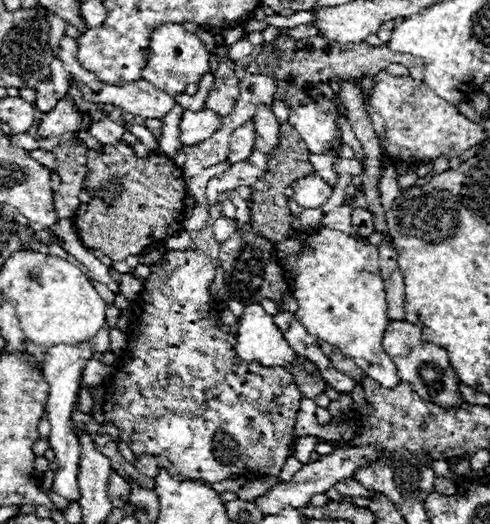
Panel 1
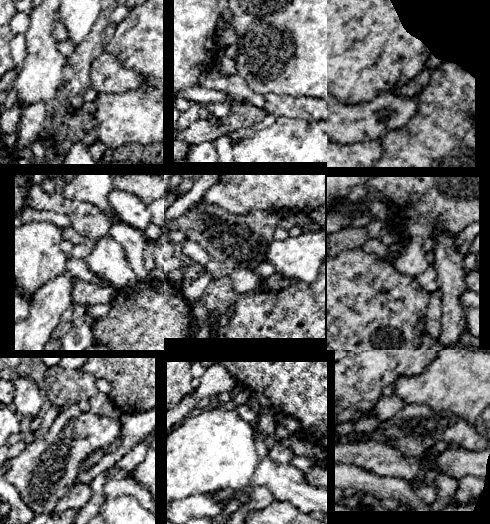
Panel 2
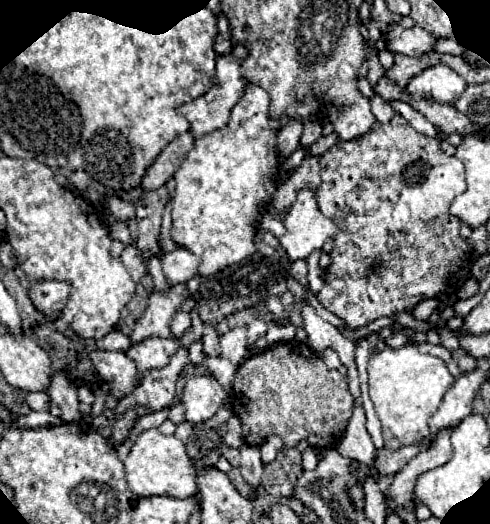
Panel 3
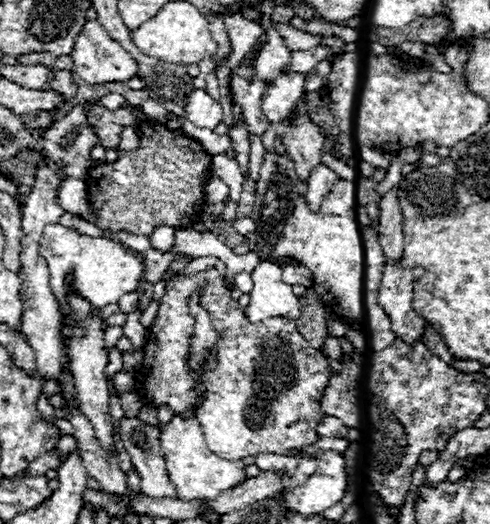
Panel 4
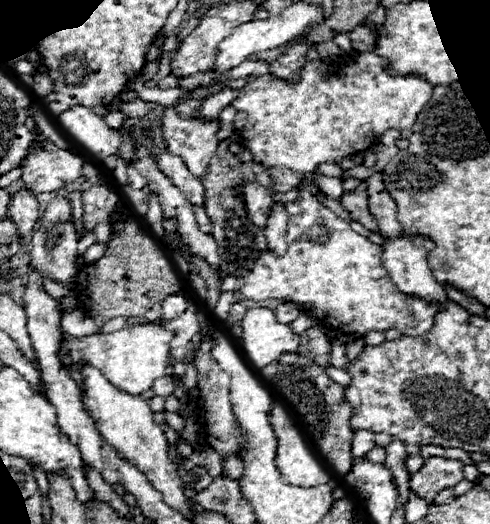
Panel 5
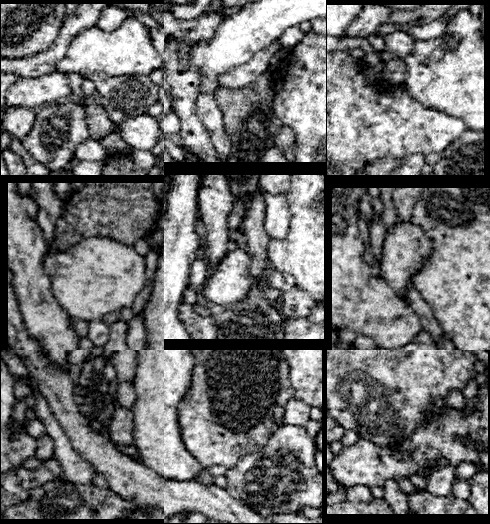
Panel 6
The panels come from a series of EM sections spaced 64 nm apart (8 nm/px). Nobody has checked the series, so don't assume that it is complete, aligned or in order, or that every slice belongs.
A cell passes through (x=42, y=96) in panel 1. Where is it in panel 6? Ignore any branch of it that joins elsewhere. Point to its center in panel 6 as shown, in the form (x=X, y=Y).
(x=18, y=122)

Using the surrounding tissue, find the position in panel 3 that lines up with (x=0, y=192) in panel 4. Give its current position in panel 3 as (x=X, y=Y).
(x=394, y=505)

